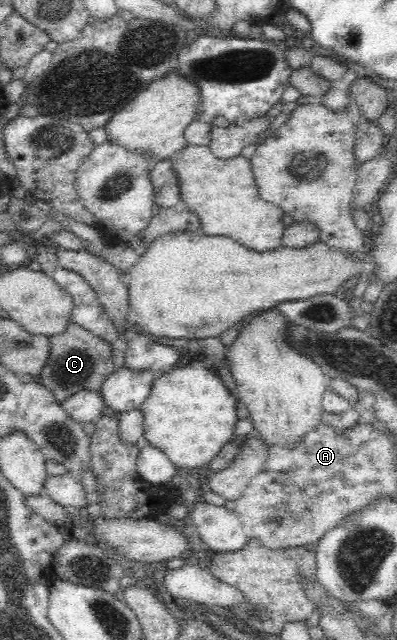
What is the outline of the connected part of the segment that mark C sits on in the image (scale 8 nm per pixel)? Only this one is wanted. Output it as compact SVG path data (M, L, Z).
M69 322L65 332L46 337L48 355L37 382L47 388L57 402L61 403L82 391L99 392L107 377L115 373L111 359L112 347L78 324Z

